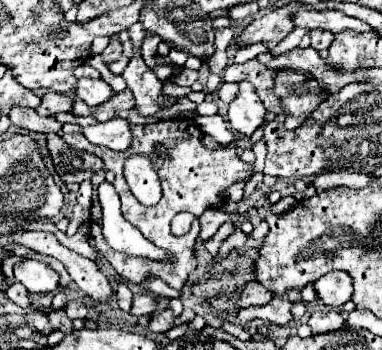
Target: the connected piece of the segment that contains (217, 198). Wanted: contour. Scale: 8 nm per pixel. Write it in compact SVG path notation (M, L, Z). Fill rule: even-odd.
M173 118L173 120L155 122L155 124L133 126L133 142L131 142L129 150L125 150L125 152L113 152L113 150L107 150L103 146L95 146L83 134L63 134L63 140L69 146L73 146L73 148L97 154L105 162L105 168L115 172L115 190L121 196L121 212L125 214L125 218L135 228L139 228L141 234L149 242L153 242L157 248L163 248L165 252L169 252L169 256L173 256L173 262L169 262L169 260L157 262L157 260L149 260L149 258L137 258L137 256L127 256L127 254L121 254L121 252L115 252L115 250L107 248L107 244L105 244L105 240L101 236L99 222L91 220L91 244L101 252L101 256L105 256L109 260L109 264L117 270L119 276L123 276L123 278L127 278L127 280L131 280L135 284L143 282L147 276L159 276L169 286L179 290L185 284L185 280L189 278L189 274L197 266L197 260L193 256L193 244L195 244L195 240L199 236L199 222L197 222L197 218L207 208L213 208L213 206L217 206L223 200L223 190L227 186L231 186L237 180L249 178L251 170L253 170L253 164L243 162L237 156L233 146L215 148L215 150L207 148L203 144L203 134L201 134L201 130L199 130L199 126L195 124L193 118ZM155 144L165 144L169 148L169 156L167 158L157 158L153 154L153 146ZM135 154L143 154L143 156L151 158L153 166L155 166L155 170L159 174L159 180L161 180L163 198L155 206L151 206L151 208L141 206L137 202L137 198L133 198L133 194L131 194L131 190L129 190L129 186L125 182L125 176L123 176L123 166L125 166L127 158L135 156ZM179 212L195 214L195 220L191 224L191 232L187 232L185 236L175 236L171 232L171 226L169 226L171 218L175 214L179 214Z

